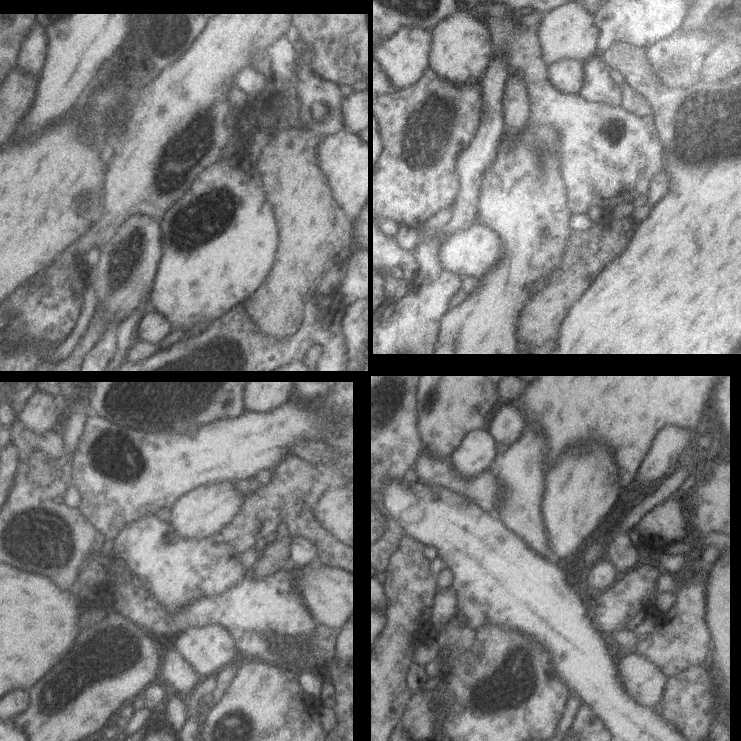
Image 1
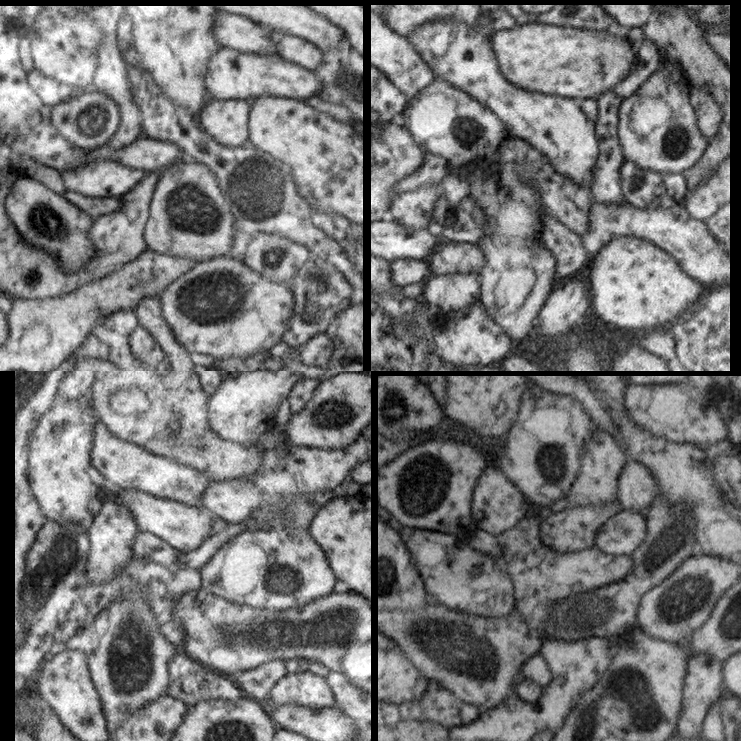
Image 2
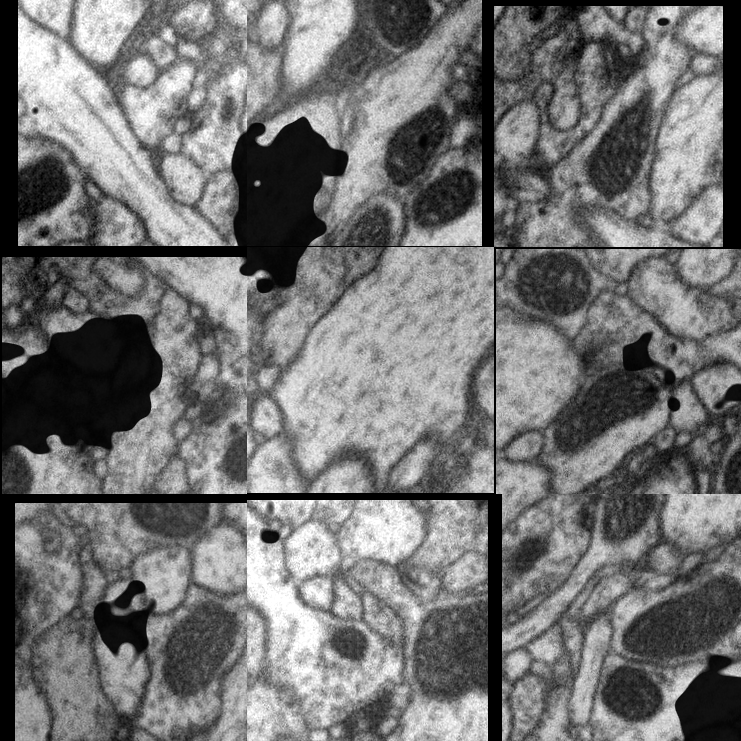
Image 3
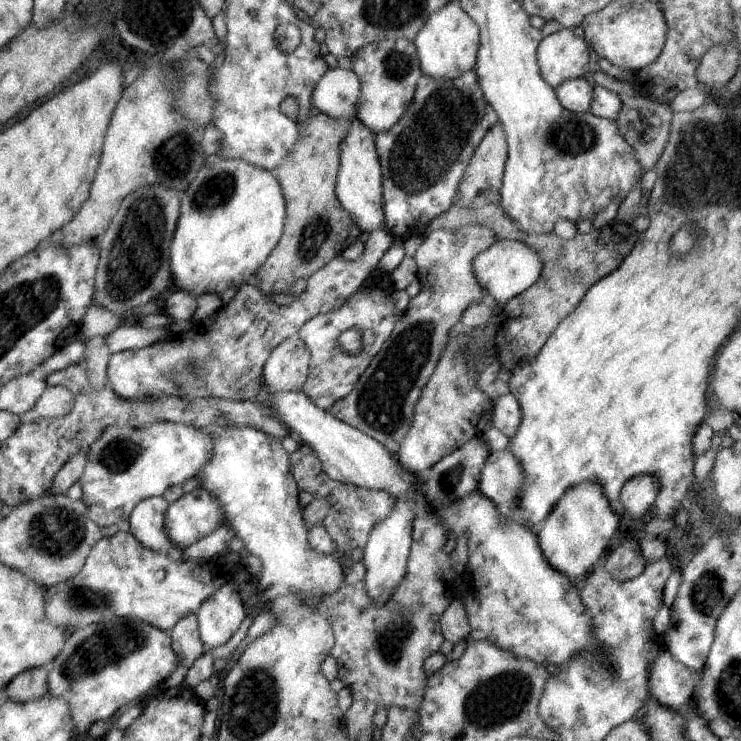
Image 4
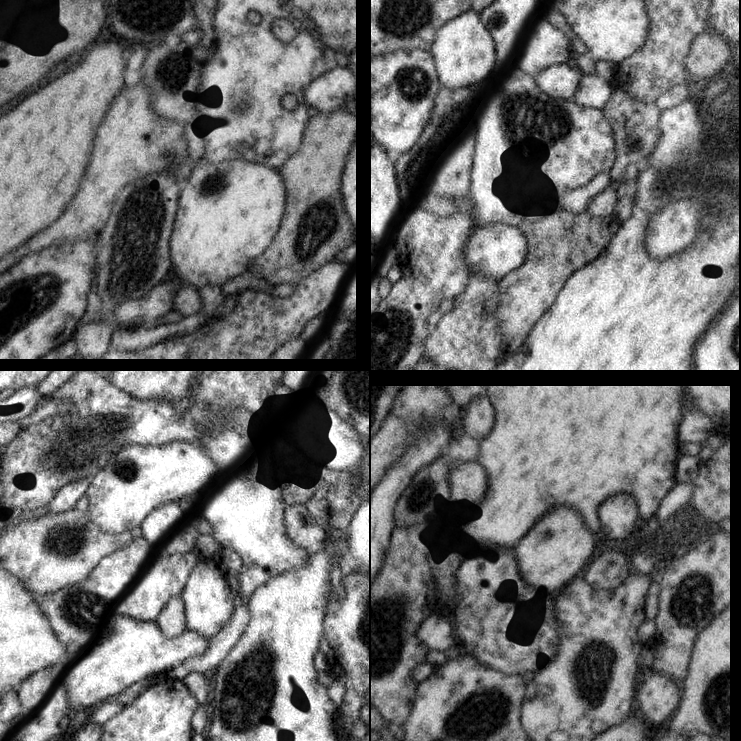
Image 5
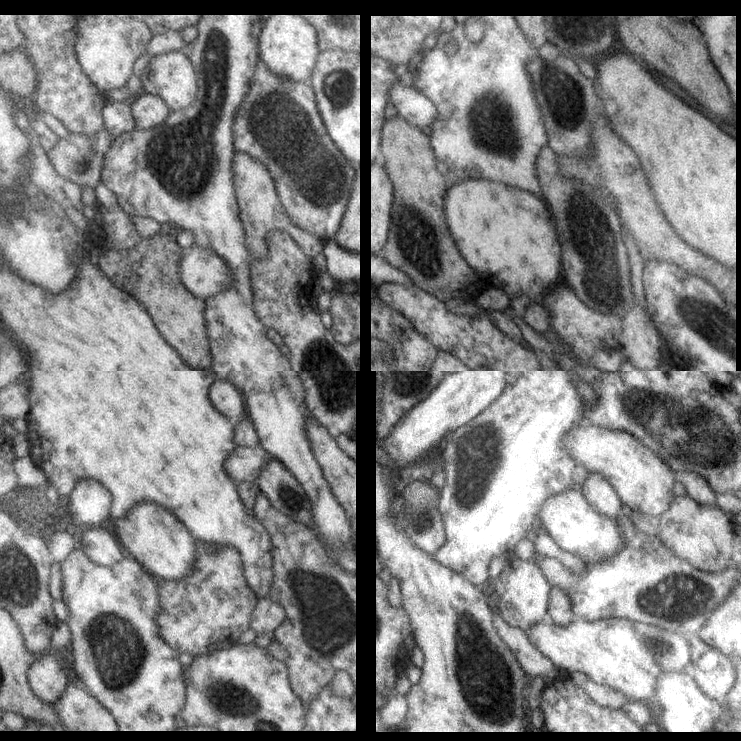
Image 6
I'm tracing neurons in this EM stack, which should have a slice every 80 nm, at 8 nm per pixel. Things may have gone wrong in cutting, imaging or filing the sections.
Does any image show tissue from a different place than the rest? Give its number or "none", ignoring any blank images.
2

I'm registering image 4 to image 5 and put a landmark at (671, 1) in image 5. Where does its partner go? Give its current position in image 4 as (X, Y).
(682, 9)

